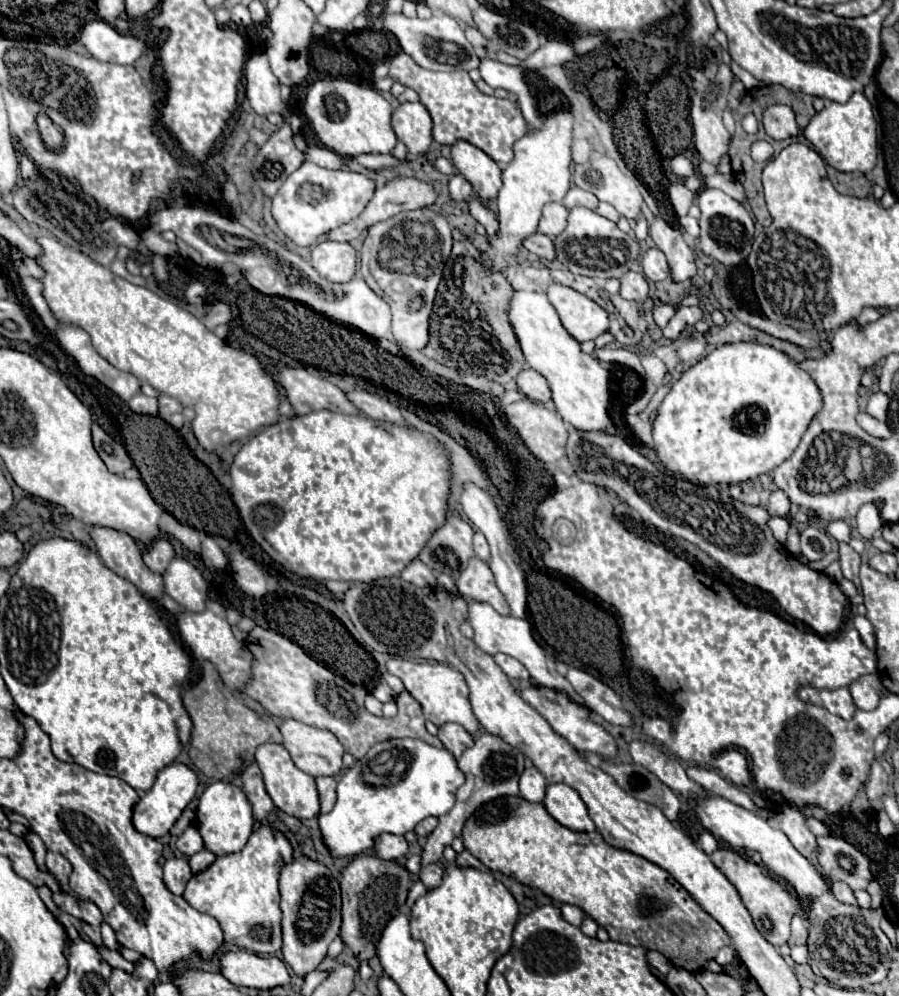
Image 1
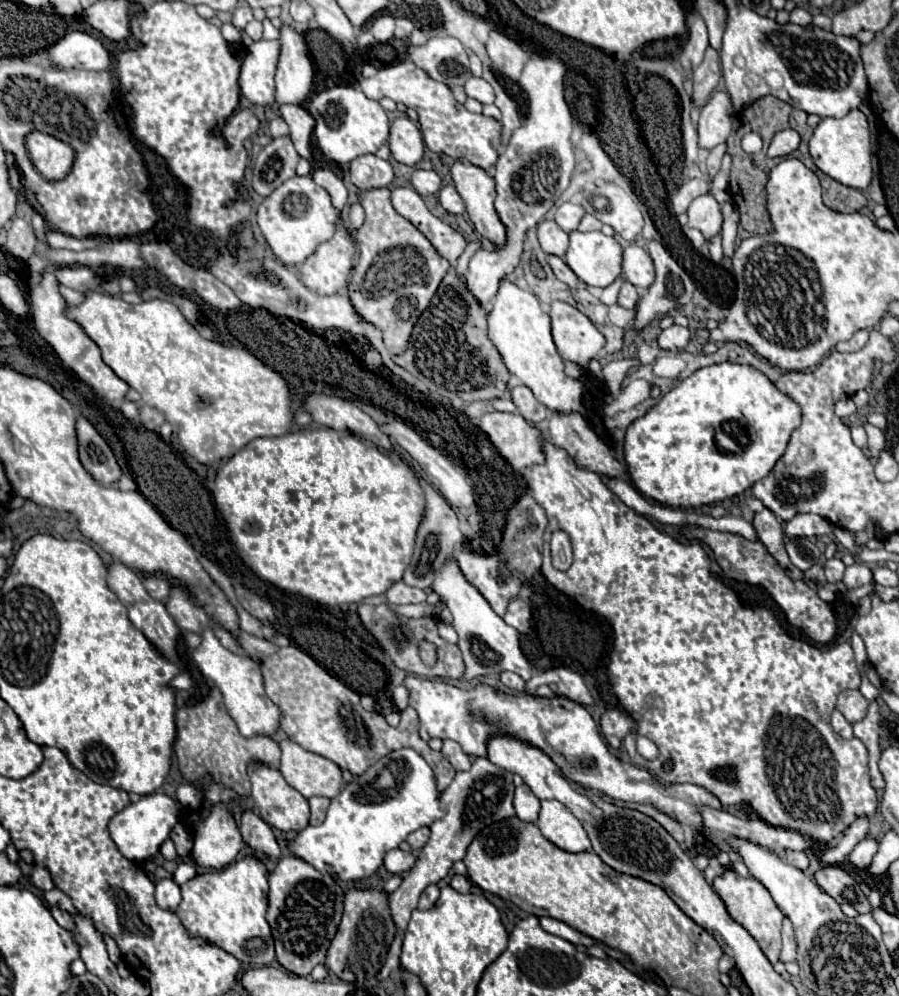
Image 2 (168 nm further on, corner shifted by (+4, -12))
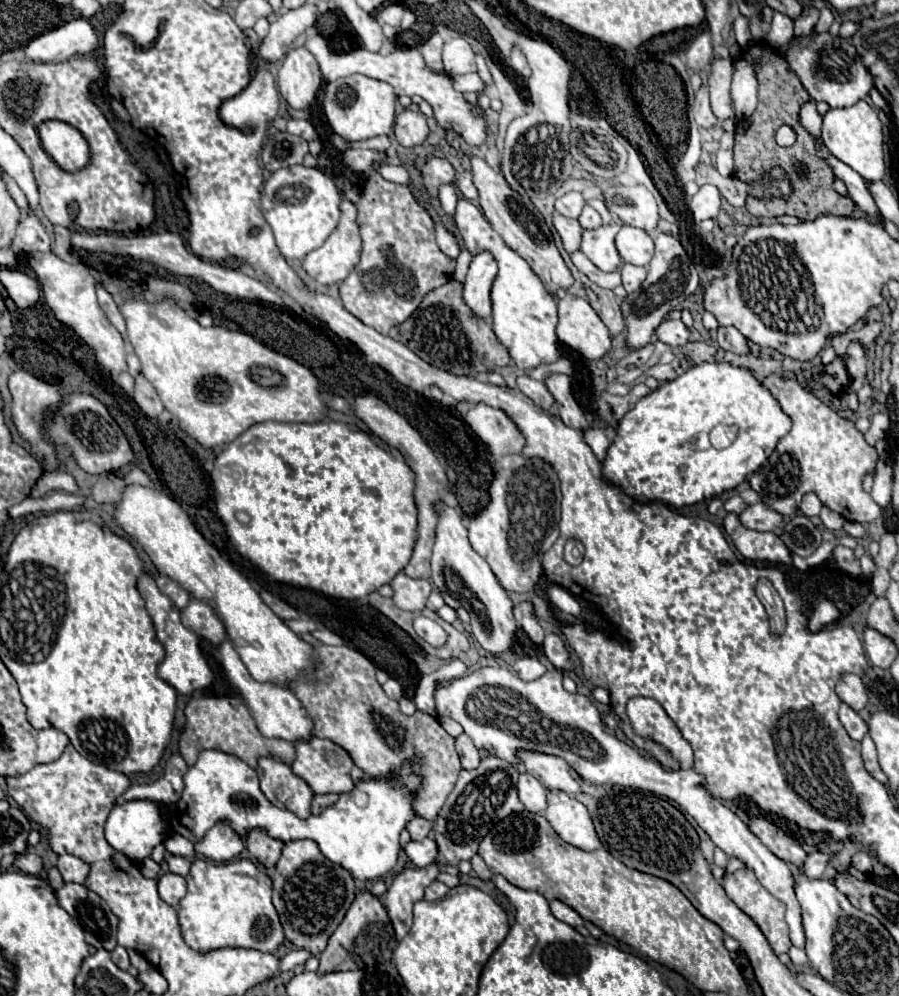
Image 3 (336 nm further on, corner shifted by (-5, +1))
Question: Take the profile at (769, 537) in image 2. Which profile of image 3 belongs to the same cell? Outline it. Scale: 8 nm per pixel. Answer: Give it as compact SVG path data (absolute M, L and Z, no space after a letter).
M764 502L752 504L748 506L742 514L740 514L740 522L750 528L750 530L758 530L758 532L774 532L778 536L784 534L784 518L782 514L778 514L776 510L768 508Z

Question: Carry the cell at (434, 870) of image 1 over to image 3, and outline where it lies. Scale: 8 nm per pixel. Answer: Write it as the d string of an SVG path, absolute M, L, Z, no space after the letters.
M434 880L428 888L426 888L426 900L440 900L440 898L444 898L448 894L448 886L446 884L442 884L442 882L438 882L438 880Z

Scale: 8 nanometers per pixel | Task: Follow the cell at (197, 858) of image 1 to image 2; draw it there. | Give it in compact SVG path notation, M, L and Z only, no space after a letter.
M181 863L181 865L177 867L177 871L173 873L173 881L175 881L177 885L183 885L183 883L189 881L191 877L195 877L195 867L189 865L189 863Z

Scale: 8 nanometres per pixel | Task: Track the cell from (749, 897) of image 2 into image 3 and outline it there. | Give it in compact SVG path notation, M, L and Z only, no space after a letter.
M740 868L740 870L736 870L736 872L728 874L728 876L724 876L722 886L724 886L728 898L730 898L742 912L746 912L746 914L758 924L758 928L762 930L762 934L768 938L772 950L774 950L776 954L788 952L788 948L790 948L792 944L790 944L790 938L788 938L788 924L786 924L786 920L784 920L784 912L786 912L784 902L780 902L778 898L774 898L774 896L758 882L756 874L754 874L750 868Z

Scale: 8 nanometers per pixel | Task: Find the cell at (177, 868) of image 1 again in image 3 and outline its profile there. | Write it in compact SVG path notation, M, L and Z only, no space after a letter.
M164 874L158 878L158 892L160 892L160 898L164 902L168 902L170 906L178 906L178 902L186 896L186 880L178 874Z

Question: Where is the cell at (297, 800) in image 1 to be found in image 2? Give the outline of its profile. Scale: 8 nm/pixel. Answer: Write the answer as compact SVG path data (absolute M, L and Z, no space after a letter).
M251 763L249 765L249 779L251 779L251 797L257 805L257 813L261 815L261 819L267 825L273 825L281 831L301 831L309 825L309 803L307 799L295 791L291 785L287 785L287 781L283 779L283 775L277 769L271 769L263 763Z

